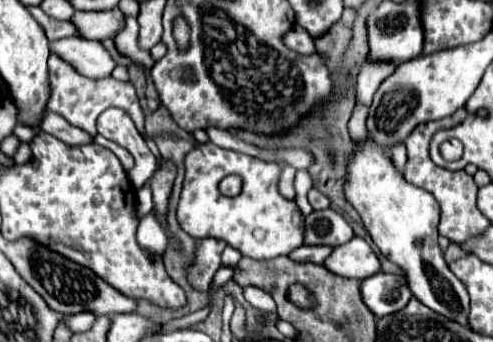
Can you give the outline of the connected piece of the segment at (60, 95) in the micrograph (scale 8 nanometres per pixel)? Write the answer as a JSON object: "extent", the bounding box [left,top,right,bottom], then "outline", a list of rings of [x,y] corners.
{"extent":[48,55,144,135],"outline":[[[50,55],[50,87],[52,87],[52,95],[50,95],[50,107],[48,109],[62,115],[70,125],[80,127],[80,129],[88,131],[90,135],[96,135],[96,117],[108,107],[120,107],[132,117],[140,135],[144,135],[142,109],[140,109],[136,91],[128,81],[118,81],[112,77],[88,79],[88,77],[80,75],[74,67],[70,67],[66,61]]]}

